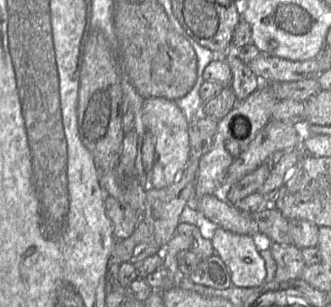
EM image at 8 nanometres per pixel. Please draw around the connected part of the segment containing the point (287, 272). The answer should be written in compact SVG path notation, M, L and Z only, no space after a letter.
M271 243L270 250L277 264L275 280L290 281L301 277L306 266L301 248L294 244Z

